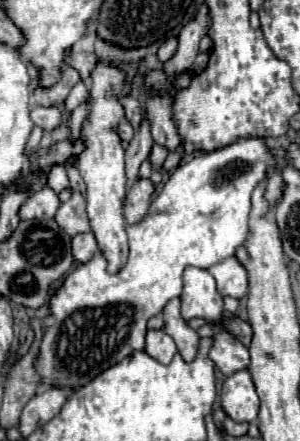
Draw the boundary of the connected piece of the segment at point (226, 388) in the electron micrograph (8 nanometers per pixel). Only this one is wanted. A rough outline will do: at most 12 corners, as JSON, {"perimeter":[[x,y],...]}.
{"perimeter":[[247,370],[223,382],[221,406],[235,422],[255,422],[259,396]]}

